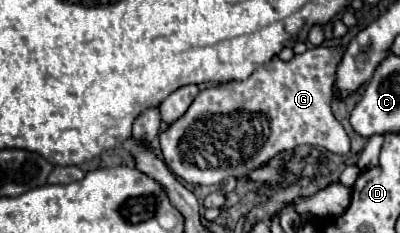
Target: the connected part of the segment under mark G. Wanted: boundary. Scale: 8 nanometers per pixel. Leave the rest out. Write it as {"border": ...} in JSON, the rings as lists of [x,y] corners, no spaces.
{"border":[[[312,46],[304,54],[294,54],[294,58],[288,62],[280,60],[280,56],[274,56],[270,62],[258,66],[246,80],[228,80],[202,90],[186,114],[172,122],[158,136],[166,166],[184,182],[218,184],[228,178],[238,178],[256,166],[262,166],[280,150],[294,150],[302,144],[312,144],[332,154],[348,154],[350,138],[330,110],[334,74],[340,58],[340,46]]]}

